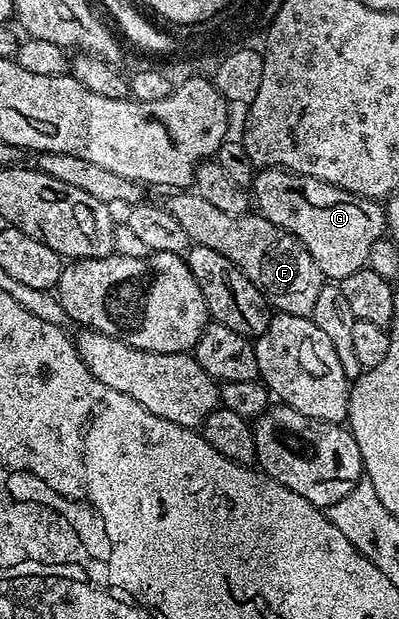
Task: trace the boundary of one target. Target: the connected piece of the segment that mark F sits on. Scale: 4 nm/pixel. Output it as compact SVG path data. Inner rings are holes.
M175 193L179 194L166 201L165 207L181 224L194 245L213 248L213 252L221 252L225 260L233 260L233 264L237 264L237 268L245 272L248 280L267 297L268 303L278 313L311 317L325 279L321 268L317 268L317 260L309 256L305 244L301 244L297 236L285 232L285 228L277 228L277 224L258 212L221 212L199 194Z

